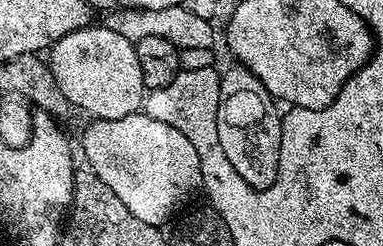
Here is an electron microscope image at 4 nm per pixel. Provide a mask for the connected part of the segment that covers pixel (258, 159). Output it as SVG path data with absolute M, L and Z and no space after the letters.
M234 64L230 71L223 73L219 80L219 107L216 108L216 132L220 136L220 148L232 164L232 168L254 190L269 190L278 175L280 160L280 140L282 139L282 114L277 110L276 99L270 95L268 88L251 70L241 64Z

